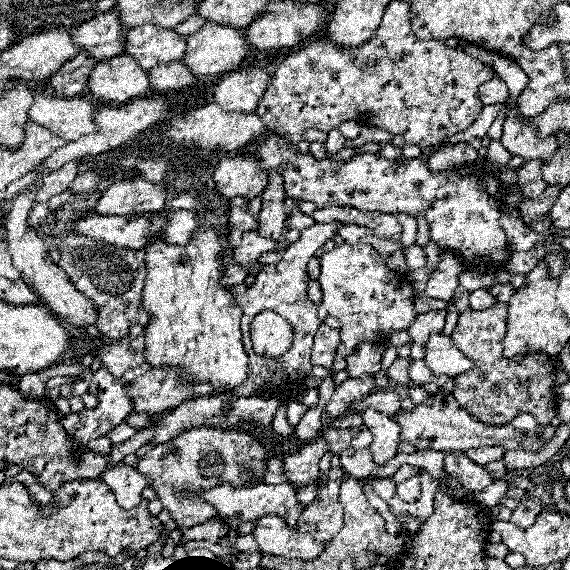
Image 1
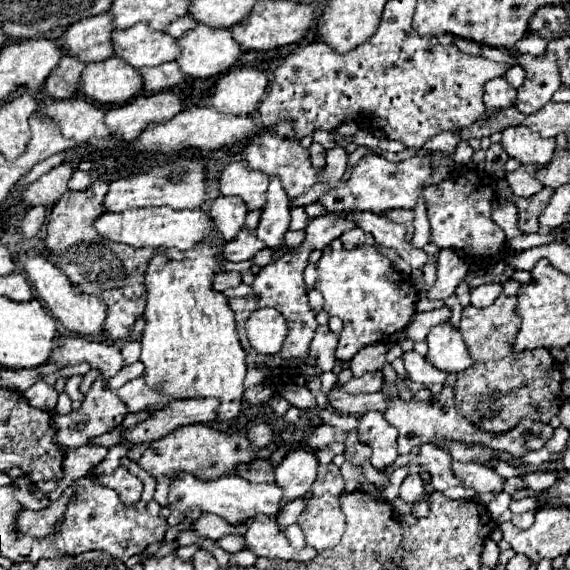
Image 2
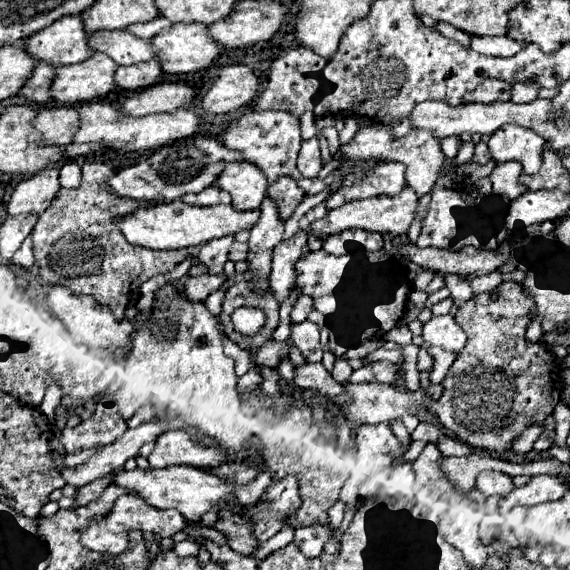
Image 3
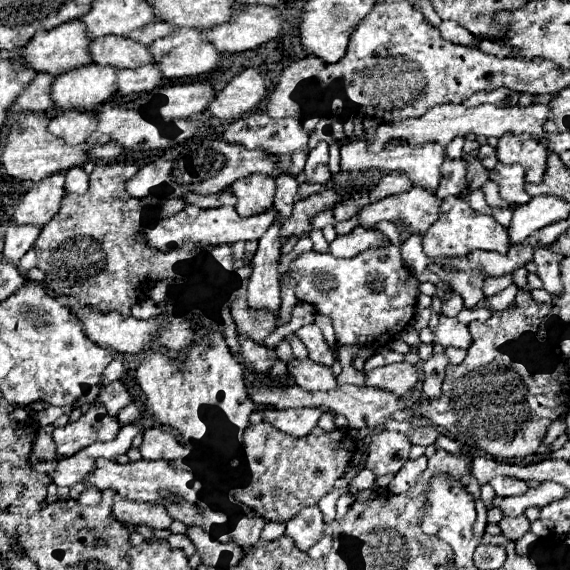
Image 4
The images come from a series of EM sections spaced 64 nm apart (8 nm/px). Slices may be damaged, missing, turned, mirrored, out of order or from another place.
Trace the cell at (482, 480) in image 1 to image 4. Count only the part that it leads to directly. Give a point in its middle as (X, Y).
(504, 487)

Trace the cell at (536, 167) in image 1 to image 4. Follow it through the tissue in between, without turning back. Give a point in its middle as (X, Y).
(511, 178)

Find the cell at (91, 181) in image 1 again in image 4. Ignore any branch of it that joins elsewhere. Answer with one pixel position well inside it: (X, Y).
(78, 182)

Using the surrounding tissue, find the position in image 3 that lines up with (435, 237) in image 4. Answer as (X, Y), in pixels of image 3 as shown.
(427, 233)

